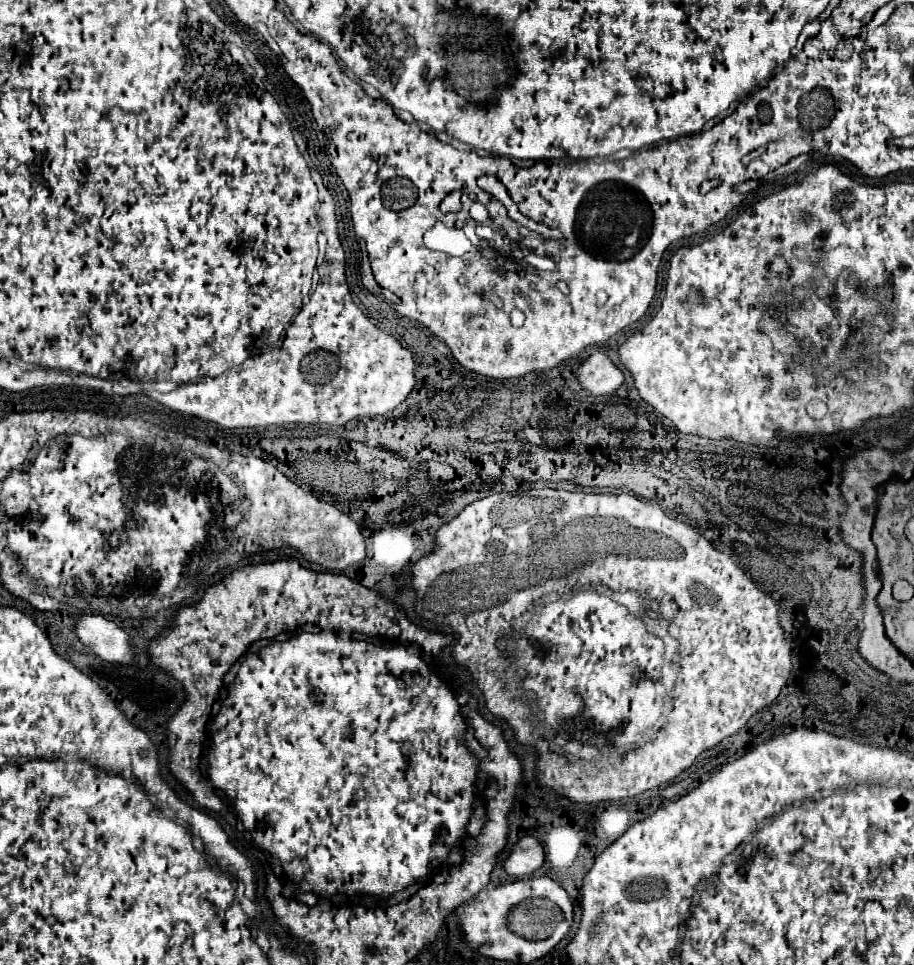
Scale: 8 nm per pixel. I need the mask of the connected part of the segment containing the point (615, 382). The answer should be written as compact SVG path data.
M594 352L578 368L578 380L588 394L604 396L604 394L612 394L622 386L624 374L604 352Z

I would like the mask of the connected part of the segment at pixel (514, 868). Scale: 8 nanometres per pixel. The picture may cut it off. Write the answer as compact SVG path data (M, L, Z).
M524 836L518 840L514 850L504 862L504 870L514 878L528 878L532 876L542 864L546 862L546 854L542 844L534 836Z

